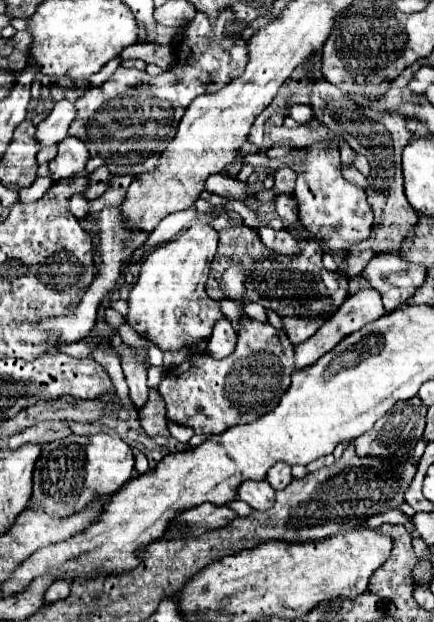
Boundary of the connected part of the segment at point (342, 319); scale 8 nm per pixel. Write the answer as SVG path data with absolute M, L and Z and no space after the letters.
M368 288L368 290L358 290L354 296L348 296L344 300L344 304L338 308L338 312L312 336L308 338L306 342L302 342L300 346L296 346L296 370L302 370L306 366L310 366L312 362L316 362L320 356L324 356L326 352L330 352L342 338L346 338L348 334L360 330L362 326L378 320L380 316L384 316L386 310L382 306L382 298L380 294L374 290L374 288Z

